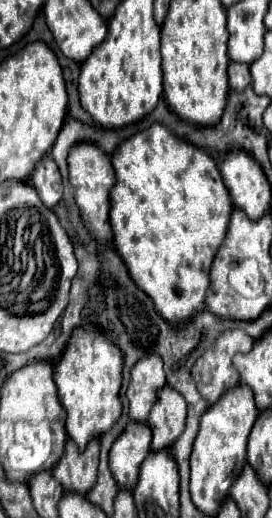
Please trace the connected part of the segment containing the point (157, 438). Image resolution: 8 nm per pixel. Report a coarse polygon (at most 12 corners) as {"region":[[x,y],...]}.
{"region":[[166,386],[148,418],[152,452],[184,432],[184,398]]}

